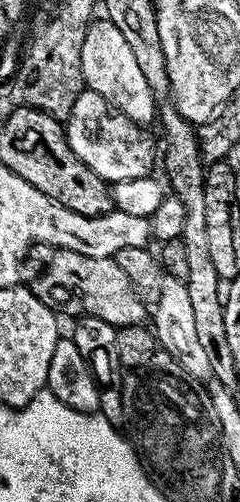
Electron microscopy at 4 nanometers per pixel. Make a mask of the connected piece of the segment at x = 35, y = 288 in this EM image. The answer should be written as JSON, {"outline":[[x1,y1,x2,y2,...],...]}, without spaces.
{"outline":[[53,249,48,258,48,267,44,275,31,283,31,290,42,304,46,304,51,310,64,314,76,314,75,316,91,316,106,320,106,324,115,326,139,326,144,319,144,302,141,291,118,268,115,258,95,258,94,256,82,256,73,250]]}

